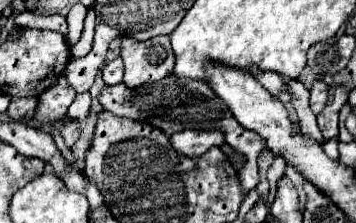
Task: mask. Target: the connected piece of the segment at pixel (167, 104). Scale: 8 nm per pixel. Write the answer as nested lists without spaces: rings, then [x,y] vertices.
[[[172,73],[172,75],[164,77],[162,81],[142,85],[142,87],[136,87],[136,89],[130,89],[124,83],[118,83],[118,85],[112,85],[112,87],[106,85],[100,91],[100,103],[106,111],[110,111],[118,117],[148,123],[148,125],[164,131],[166,135],[172,135],[176,131],[184,131],[184,129],[220,131],[224,135],[226,143],[232,145],[234,149],[242,151],[248,157],[248,161],[256,161],[258,151],[266,147],[266,139],[262,139],[256,131],[244,129],[234,119],[234,115],[230,113],[226,103],[206,83],[202,83],[198,79],[178,77],[178,75]]]

